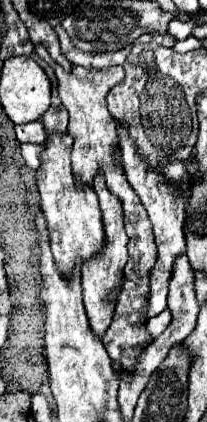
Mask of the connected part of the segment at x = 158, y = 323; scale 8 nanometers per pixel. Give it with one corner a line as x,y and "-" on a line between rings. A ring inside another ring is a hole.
166,308
163,312
147,321
147,330
153,338
157,338
167,328
171,320
171,311

